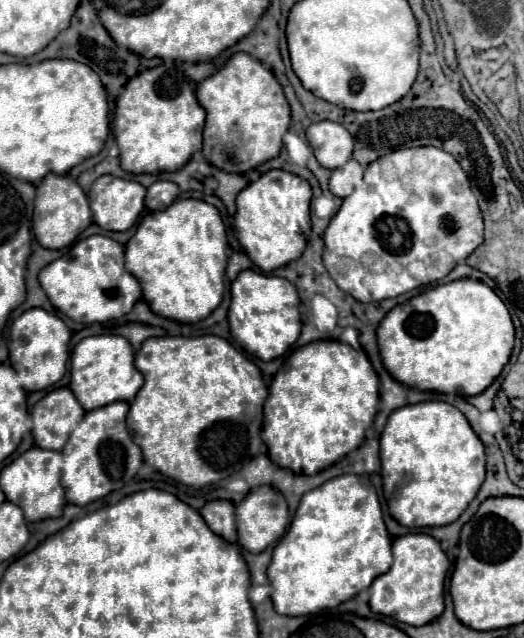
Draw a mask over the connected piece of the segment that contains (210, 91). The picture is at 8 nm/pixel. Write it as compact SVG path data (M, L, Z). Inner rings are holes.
M245 52L233 54L213 76L199 82L197 100L207 112L203 154L213 166L225 172L245 174L279 154L291 112L281 84L261 60Z

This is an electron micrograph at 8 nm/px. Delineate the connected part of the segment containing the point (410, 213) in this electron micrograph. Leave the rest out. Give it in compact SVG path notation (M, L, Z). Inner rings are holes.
M433 146L401 148L393 150L389 156L377 158L365 168L361 186L357 186L351 196L343 198L323 240L323 264L335 284L359 302L377 302L441 280L457 264L465 262L465 258L483 244L483 216L469 178L457 158Z

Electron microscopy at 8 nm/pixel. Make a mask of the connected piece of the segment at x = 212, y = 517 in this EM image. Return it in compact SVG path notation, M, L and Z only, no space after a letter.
M211 500L207 502L199 514L205 518L207 526L225 538L227 542L237 542L237 528L235 528L235 508L229 500Z

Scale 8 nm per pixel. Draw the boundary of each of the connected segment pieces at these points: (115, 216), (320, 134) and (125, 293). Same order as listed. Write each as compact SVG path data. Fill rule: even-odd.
M101 176L89 190L89 204L93 220L103 230L123 232L129 230L143 212L145 186L135 180L115 176Z
M331 120L315 122L307 128L307 140L315 150L315 158L323 168L335 170L343 166L353 152L353 138L349 132Z
M95 234L75 242L69 252L53 260L39 272L39 282L51 304L71 320L93 324L119 318L127 314L137 300L141 300L141 286L137 278L125 270L123 246L113 238Z

